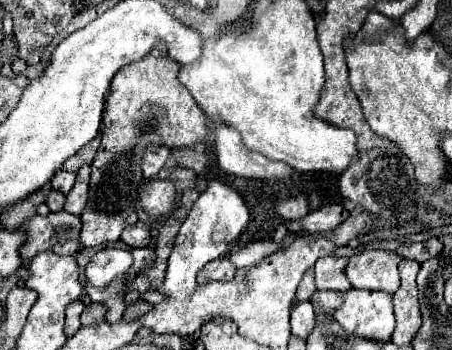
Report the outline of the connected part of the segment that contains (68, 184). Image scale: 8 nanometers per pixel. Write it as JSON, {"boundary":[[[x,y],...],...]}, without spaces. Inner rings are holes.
{"boundary":[[[58,171],[58,175],[54,175],[54,179],[50,181],[50,185],[52,185],[52,189],[68,195],[70,189],[72,189],[72,185],[74,185],[74,179],[76,179],[74,173],[70,173],[70,171]]]}

